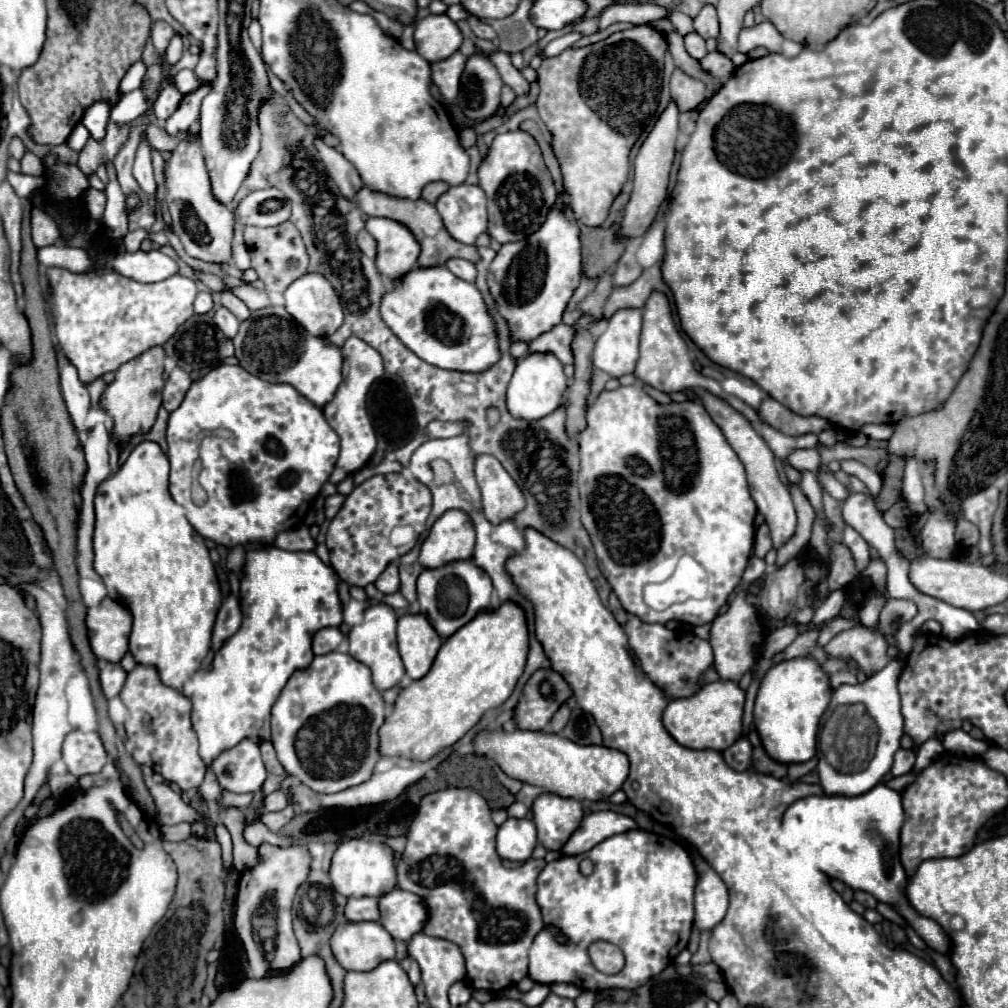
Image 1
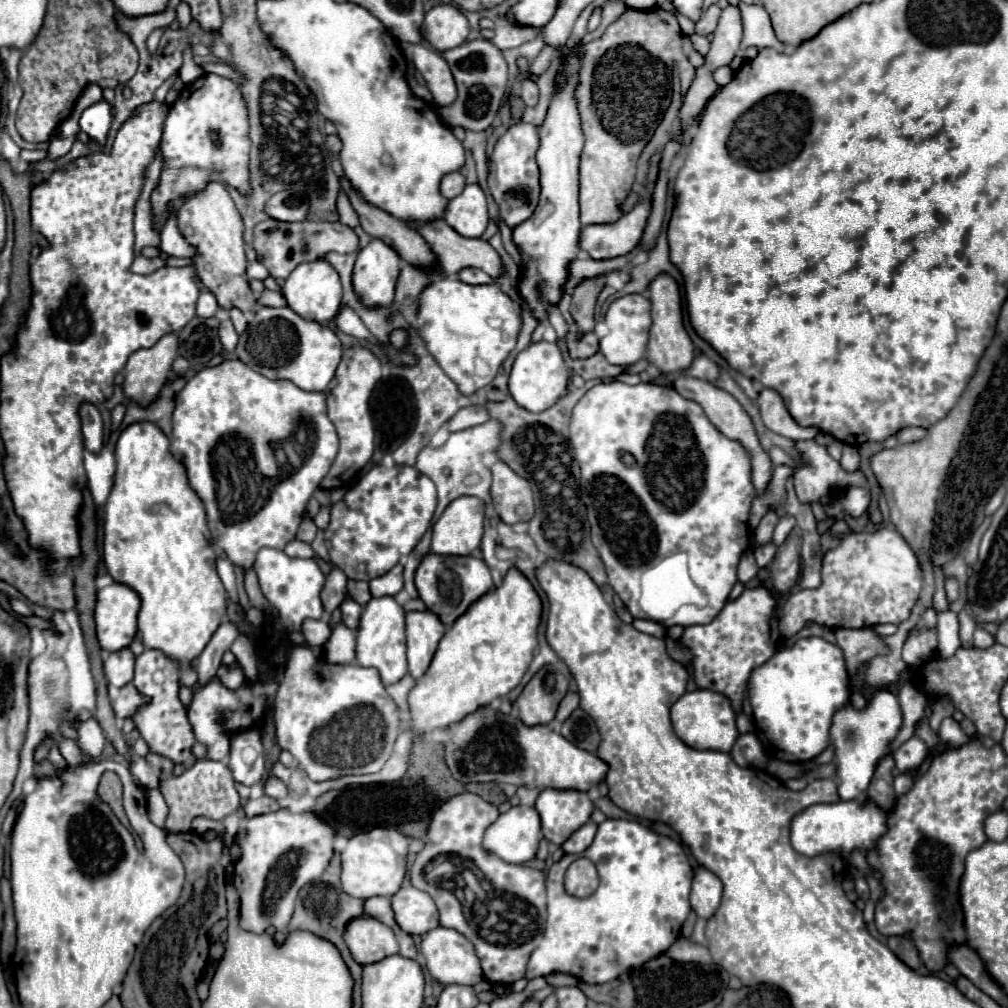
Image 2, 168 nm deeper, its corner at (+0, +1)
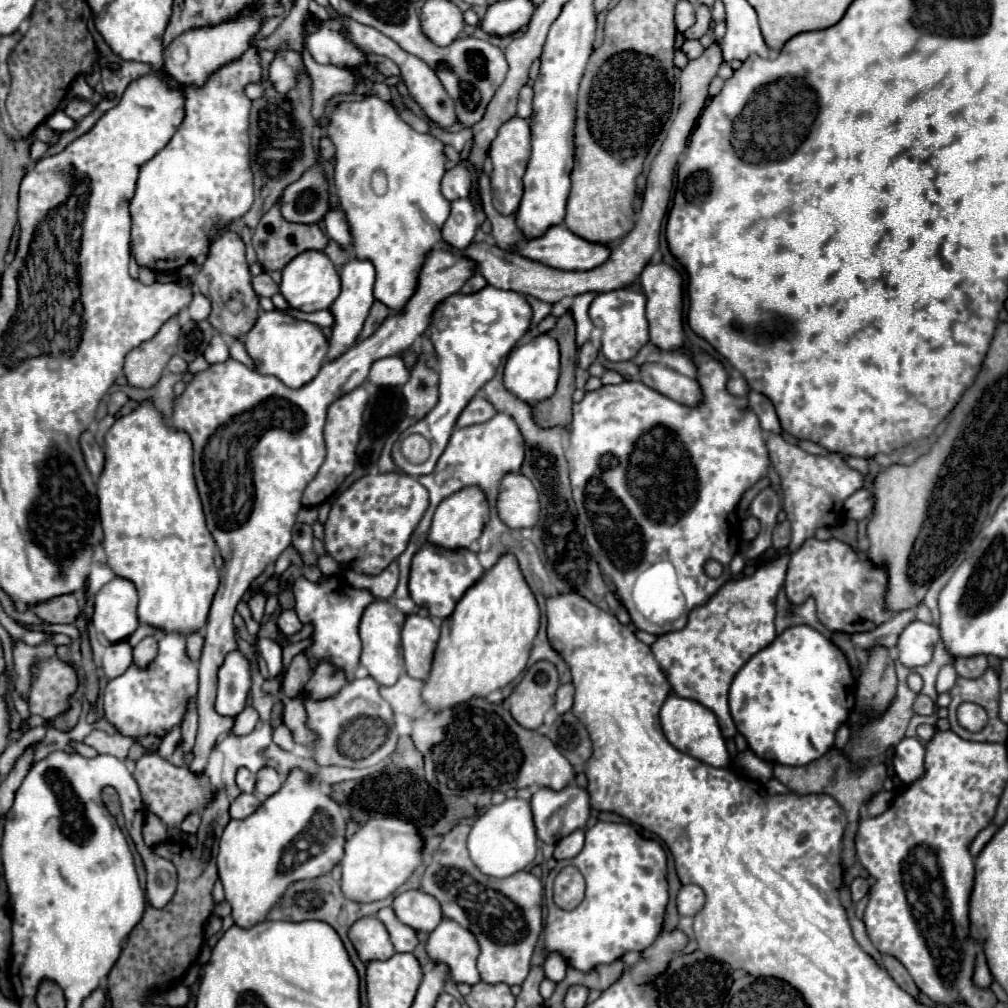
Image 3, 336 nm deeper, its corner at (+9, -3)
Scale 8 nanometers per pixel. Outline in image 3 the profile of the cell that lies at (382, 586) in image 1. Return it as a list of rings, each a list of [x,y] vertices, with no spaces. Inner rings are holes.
[[[392,561],[378,575],[364,575],[364,573],[356,573],[354,569],[350,569],[346,571],[346,581],[352,587],[368,589],[376,599],[390,599],[398,585],[398,561]]]

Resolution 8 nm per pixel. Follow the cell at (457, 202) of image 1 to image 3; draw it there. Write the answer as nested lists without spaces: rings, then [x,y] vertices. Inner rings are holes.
[[[456,199],[452,201],[450,217],[442,227],[442,239],[454,249],[466,249],[484,219],[484,211],[478,211],[470,199]]]

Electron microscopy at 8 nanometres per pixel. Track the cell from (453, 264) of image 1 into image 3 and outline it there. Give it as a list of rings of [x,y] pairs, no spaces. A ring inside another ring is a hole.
[[[474,275],[474,277],[470,277],[468,281],[466,281],[466,285],[462,287],[462,293],[476,293],[476,291],[480,291],[480,289],[484,289],[488,283],[486,283],[486,279],[482,277],[482,275]]]

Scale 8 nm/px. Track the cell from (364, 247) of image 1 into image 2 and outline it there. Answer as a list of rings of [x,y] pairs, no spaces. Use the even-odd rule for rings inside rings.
[[[265,219],[257,223],[253,229],[253,249],[257,251],[259,263],[267,267],[273,279],[287,279],[297,265],[317,261],[329,251],[337,251],[337,253],[359,251],[359,237],[351,227],[343,223],[329,223],[329,225],[321,225],[313,221],[281,223],[281,221]]]

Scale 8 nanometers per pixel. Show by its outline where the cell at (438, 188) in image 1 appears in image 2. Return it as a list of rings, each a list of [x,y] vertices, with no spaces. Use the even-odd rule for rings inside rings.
[[[449,173],[441,179],[441,185],[439,185],[439,191],[445,199],[453,199],[461,193],[461,189],[465,187],[465,179],[461,173]]]

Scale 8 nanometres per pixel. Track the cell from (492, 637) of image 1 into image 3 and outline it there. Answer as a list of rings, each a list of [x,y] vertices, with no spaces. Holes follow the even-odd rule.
[[[504,553],[498,563],[484,571],[484,575],[464,593],[456,603],[454,613],[442,621],[442,637],[434,653],[432,671],[424,681],[424,703],[428,709],[448,709],[448,705],[458,705],[460,701],[468,701],[468,697],[486,697],[488,693],[506,687],[524,671],[538,627],[540,609],[536,597],[520,571],[518,559],[512,553]]]

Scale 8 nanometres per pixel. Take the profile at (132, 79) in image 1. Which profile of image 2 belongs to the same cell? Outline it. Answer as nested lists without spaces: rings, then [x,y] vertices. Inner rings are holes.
[[[101,99],[97,103],[93,103],[91,107],[87,107],[81,115],[79,127],[81,131],[85,131],[93,141],[97,141],[99,145],[105,145],[107,141],[107,133],[113,121],[113,113],[111,113],[111,103],[107,99]]]

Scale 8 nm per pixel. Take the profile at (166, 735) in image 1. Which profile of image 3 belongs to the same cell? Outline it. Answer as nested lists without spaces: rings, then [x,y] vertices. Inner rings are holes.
[[[144,637],[136,647],[134,647],[134,663],[144,667],[148,665],[148,661],[152,661],[152,657],[156,655],[156,637]]]

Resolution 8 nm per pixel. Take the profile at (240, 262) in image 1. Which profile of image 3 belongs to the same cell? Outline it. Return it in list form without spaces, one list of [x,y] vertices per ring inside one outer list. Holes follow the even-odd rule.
[[[264,271],[262,275],[258,275],[258,277],[252,279],[252,287],[254,287],[254,291],[256,291],[260,297],[272,297],[272,295],[280,293],[278,283],[274,283],[266,271]]]

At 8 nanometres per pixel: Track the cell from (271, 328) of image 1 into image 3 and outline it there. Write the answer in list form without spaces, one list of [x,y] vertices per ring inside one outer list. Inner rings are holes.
[[[276,309],[260,313],[252,331],[246,333],[244,345],[262,375],[274,375],[284,385],[294,389],[302,387],[304,383],[312,381],[312,377],[316,377],[328,351],[328,339],[318,325],[300,321],[292,315],[284,315]]]

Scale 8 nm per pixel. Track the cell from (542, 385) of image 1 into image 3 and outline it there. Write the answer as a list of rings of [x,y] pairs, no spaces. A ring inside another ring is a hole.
[[[542,333],[534,337],[532,341],[516,347],[504,365],[504,385],[508,391],[512,391],[516,397],[520,397],[526,403],[548,399],[556,391],[560,373],[560,351],[558,341],[550,333]]]

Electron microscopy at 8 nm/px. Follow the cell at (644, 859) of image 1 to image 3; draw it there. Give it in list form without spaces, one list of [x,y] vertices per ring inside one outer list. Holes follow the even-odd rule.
[[[598,821],[594,827],[590,827],[586,831],[584,849],[574,859],[560,861],[550,871],[550,875],[544,883],[544,897],[546,897],[546,913],[548,913],[546,931],[544,931],[548,953],[558,951],[568,961],[568,965],[572,965],[574,969],[580,969],[580,971],[588,971],[588,969],[592,969],[592,965],[598,965],[598,963],[612,963],[612,961],[620,959],[626,951],[642,951],[648,945],[652,945],[652,941],[658,937],[658,933],[662,929],[666,903],[668,903],[666,853],[656,841],[640,837],[626,823]],[[566,865],[574,865],[584,875],[586,889],[588,889],[584,901],[572,911],[564,911],[564,909],[556,907],[552,901],[552,881],[554,881],[556,873]]]

